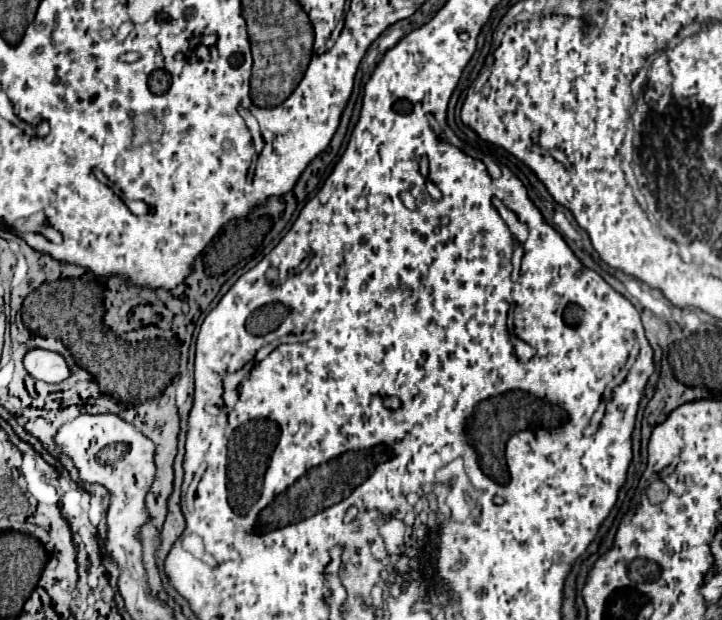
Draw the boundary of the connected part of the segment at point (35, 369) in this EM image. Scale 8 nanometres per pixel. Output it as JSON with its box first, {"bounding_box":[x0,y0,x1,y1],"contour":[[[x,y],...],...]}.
{"bounding_box":[24,349,70,383],"contour":[[[34,349],[34,351],[26,353],[24,365],[32,377],[42,379],[46,383],[60,383],[70,375],[64,357],[54,351]]]}

